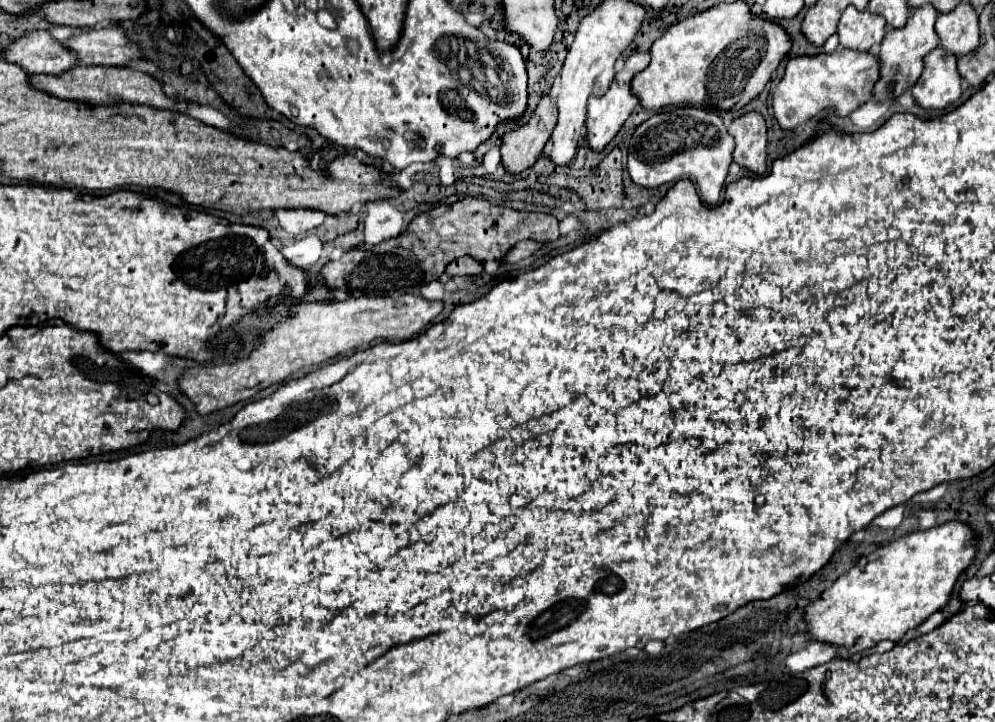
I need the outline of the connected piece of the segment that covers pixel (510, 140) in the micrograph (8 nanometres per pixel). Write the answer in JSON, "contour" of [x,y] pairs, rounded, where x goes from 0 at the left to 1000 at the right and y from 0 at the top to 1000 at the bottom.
{"contour":[[[546,134],[530,173],[522,173],[506,190],[504,226],[510,240],[520,242],[538,229],[558,176],[560,148],[554,134]]]}

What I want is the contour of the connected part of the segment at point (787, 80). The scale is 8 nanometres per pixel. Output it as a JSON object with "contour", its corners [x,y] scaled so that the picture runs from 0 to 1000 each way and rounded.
{"contour":[[[841,68],[835,76],[793,82],[789,104],[777,126],[777,159],[787,181],[799,181],[825,154],[837,154],[851,162],[863,145],[875,137],[875,123],[883,107],[881,79],[853,68]]]}

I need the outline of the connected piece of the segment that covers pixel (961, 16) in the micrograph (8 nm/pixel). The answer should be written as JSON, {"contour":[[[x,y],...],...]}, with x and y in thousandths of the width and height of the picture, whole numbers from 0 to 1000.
{"contour":[[[968,1],[958,12],[956,18],[948,18],[942,24],[940,43],[944,48],[944,62],[958,73],[960,79],[966,79],[974,71],[978,71],[984,60],[984,35],[982,35],[982,18],[980,12]]]}

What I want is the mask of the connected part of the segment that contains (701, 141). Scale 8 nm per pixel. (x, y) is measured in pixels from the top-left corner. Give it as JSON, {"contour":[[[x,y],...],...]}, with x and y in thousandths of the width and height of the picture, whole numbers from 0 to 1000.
{"contour":[[[680,148],[656,159],[638,179],[632,201],[630,234],[636,253],[644,259],[662,259],[678,248],[692,248],[701,256],[711,284],[721,284],[737,223],[737,204],[737,190],[731,176],[727,176],[723,157],[709,148]]]}

